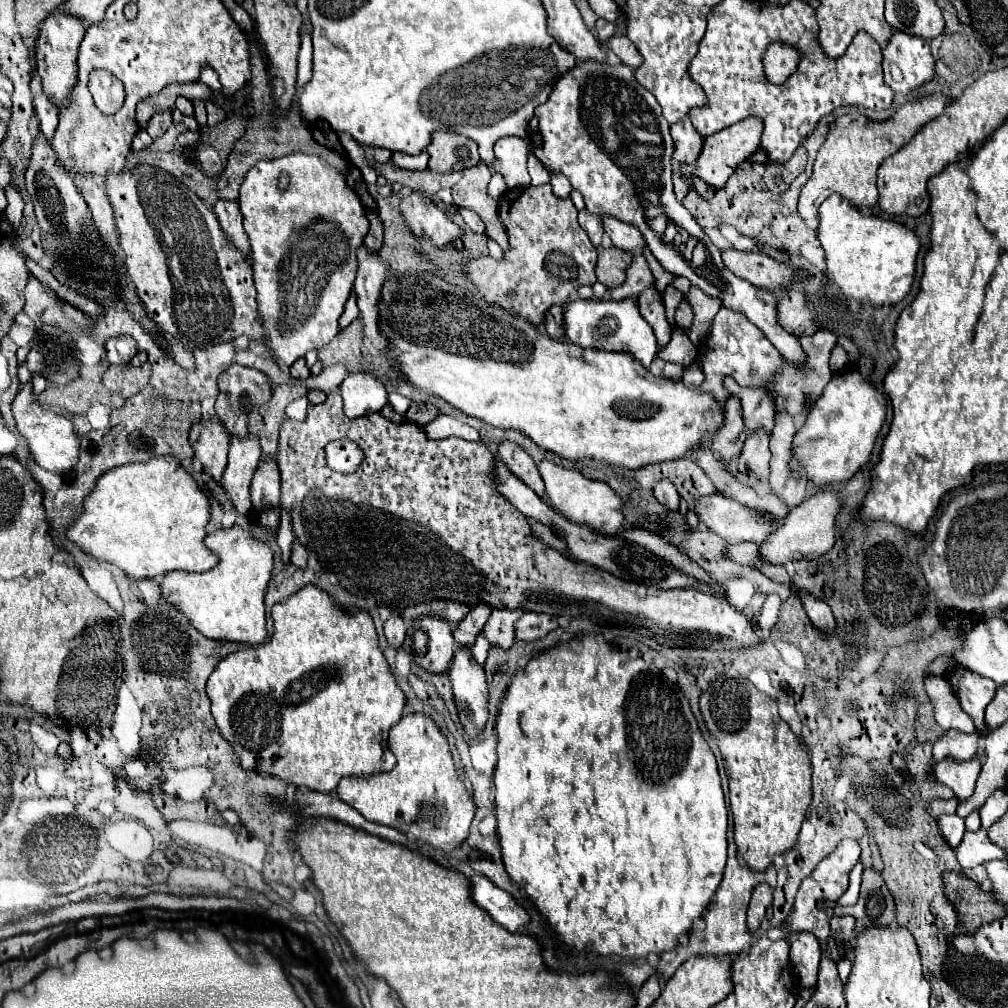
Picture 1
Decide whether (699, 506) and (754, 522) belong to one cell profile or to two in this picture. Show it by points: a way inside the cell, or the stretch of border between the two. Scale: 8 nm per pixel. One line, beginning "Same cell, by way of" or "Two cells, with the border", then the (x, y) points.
Same cell, by way of (727, 515)

